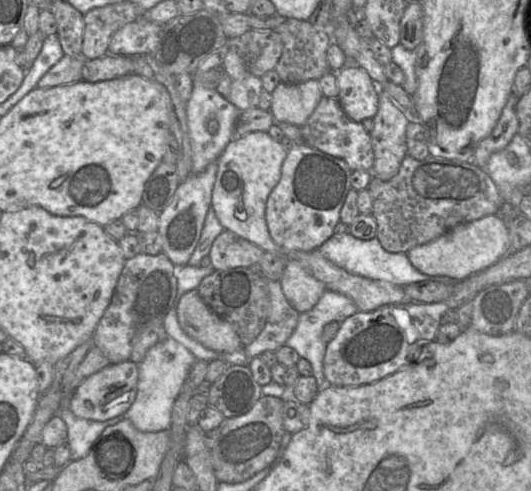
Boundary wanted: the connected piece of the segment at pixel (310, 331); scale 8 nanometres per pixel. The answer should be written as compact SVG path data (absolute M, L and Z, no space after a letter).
M326 290L311 310L300 313L298 324L286 341L286 346L295 349L301 358L306 359L311 364L312 376L316 379L319 391L322 387L328 385L326 383L323 369L323 362L328 343L322 338L323 329L325 325L331 322L342 323L346 318L357 312L358 308L352 299L339 292Z

